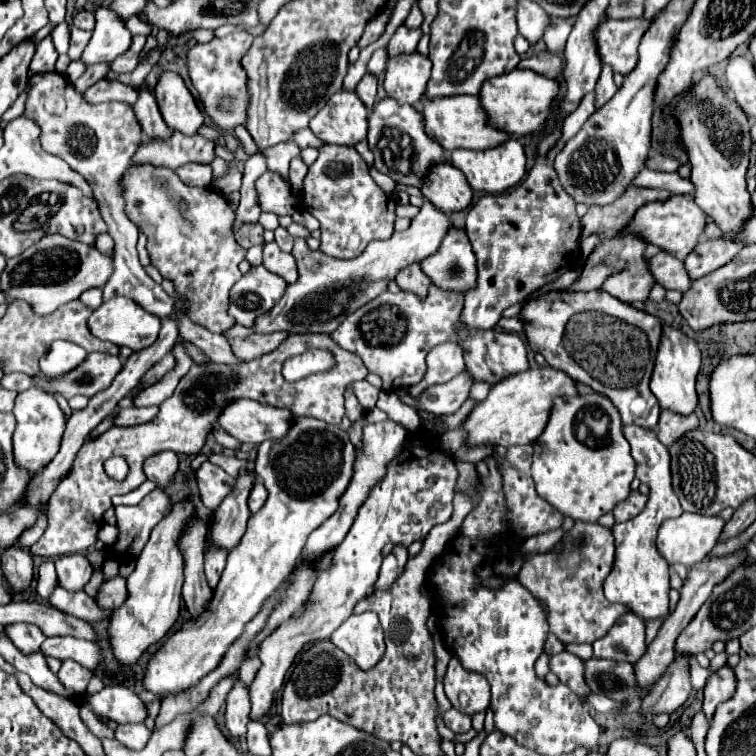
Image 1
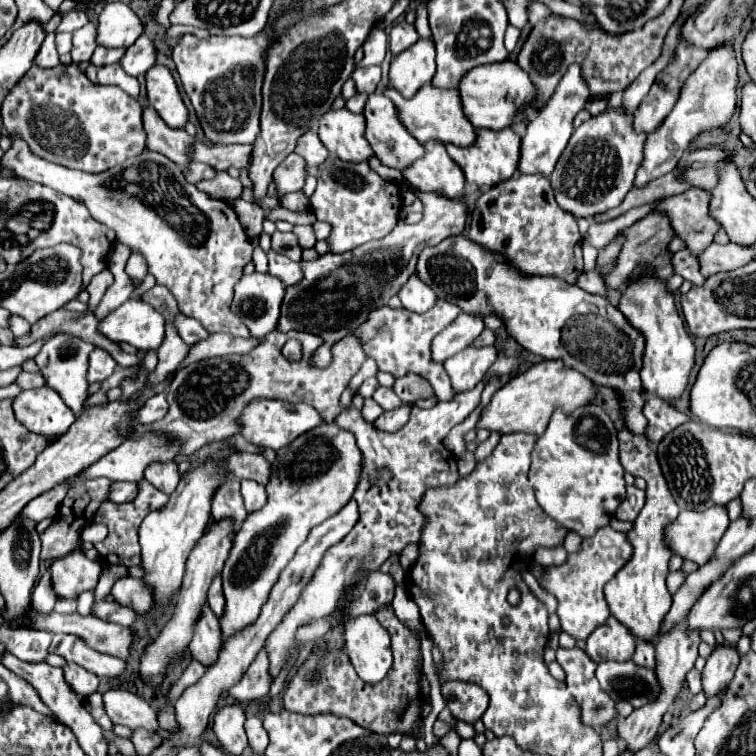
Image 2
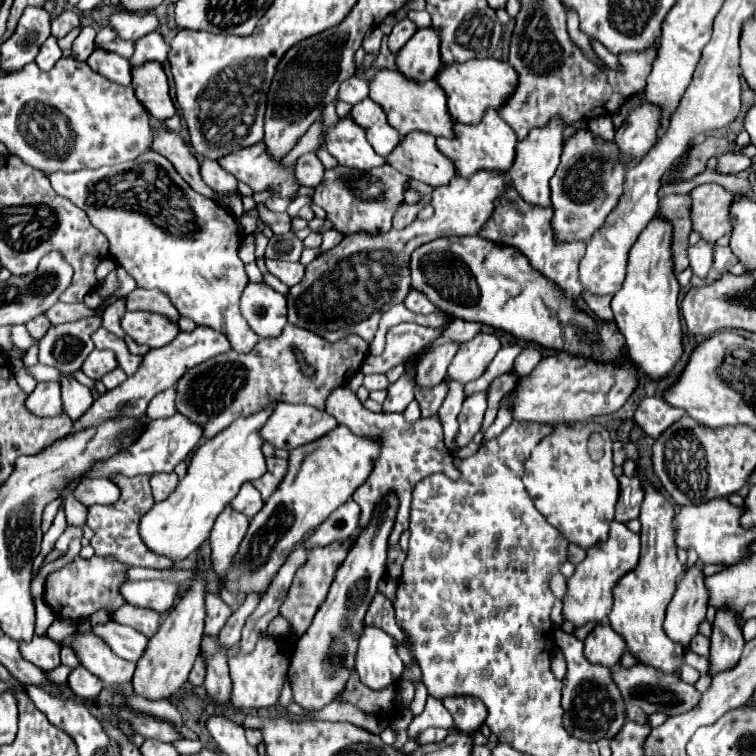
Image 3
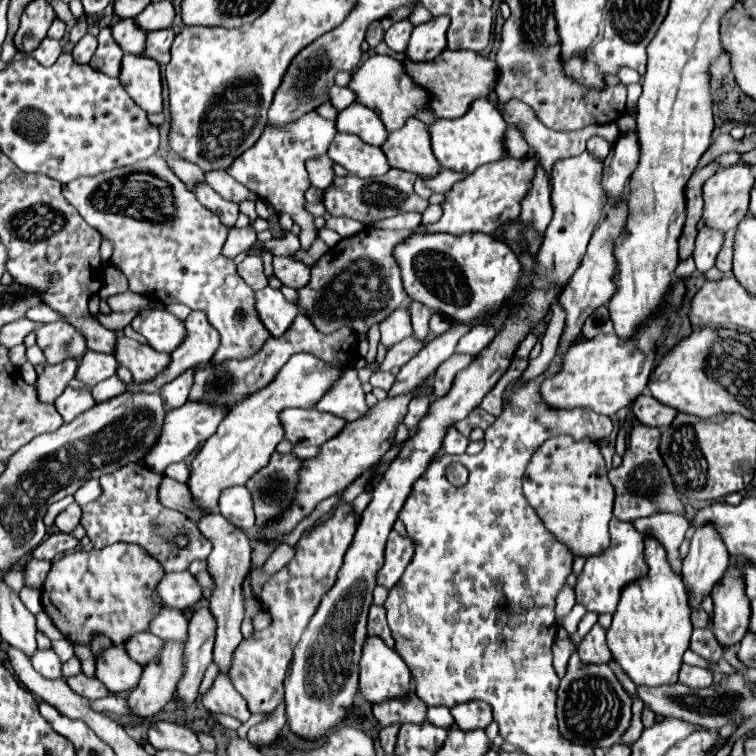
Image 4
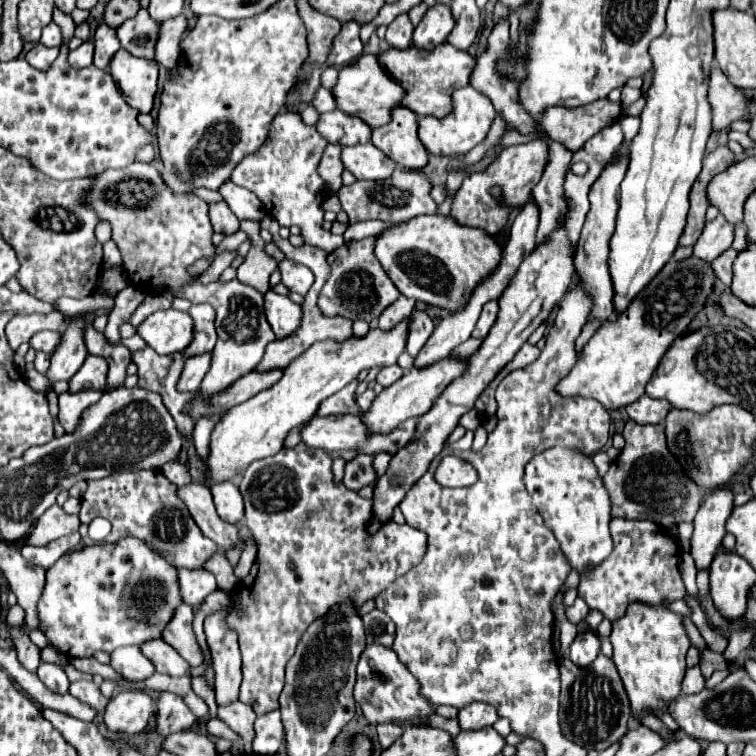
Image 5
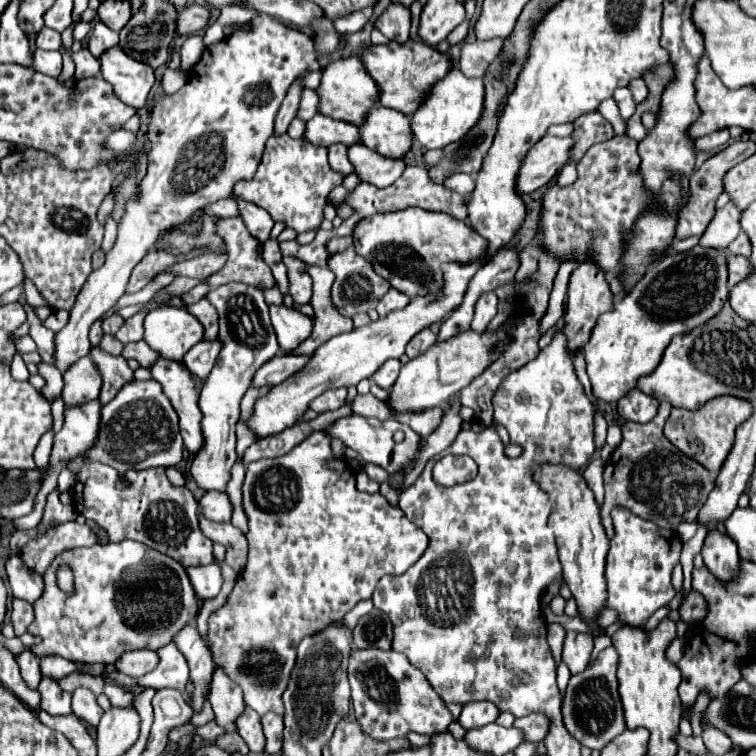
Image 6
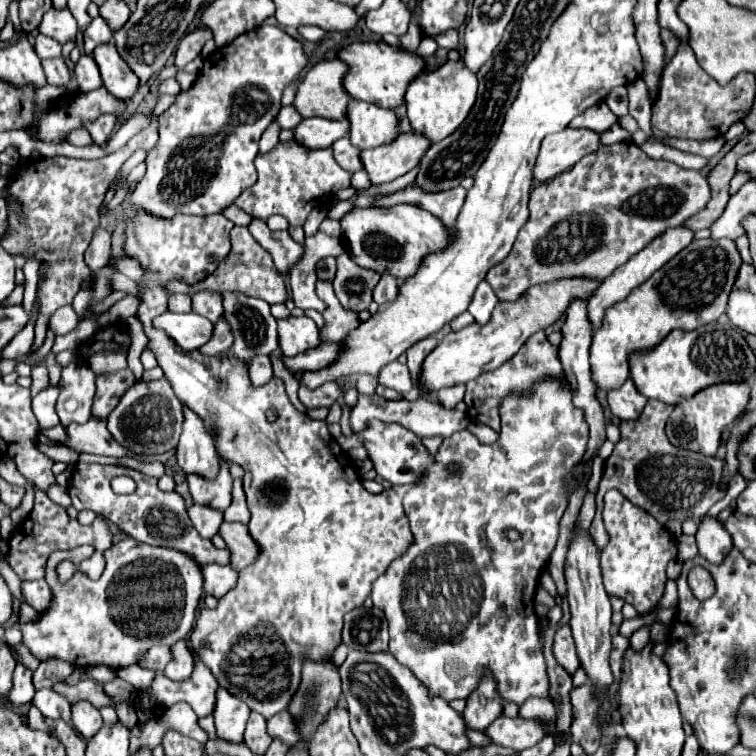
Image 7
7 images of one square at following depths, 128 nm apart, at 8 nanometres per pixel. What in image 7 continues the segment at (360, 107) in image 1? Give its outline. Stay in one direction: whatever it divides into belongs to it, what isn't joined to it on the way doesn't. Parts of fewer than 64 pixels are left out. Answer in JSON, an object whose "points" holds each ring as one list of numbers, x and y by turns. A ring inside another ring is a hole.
{"points":[[416,132,400,134,390,146,362,150,360,162,368,172,372,184,384,184,412,170,420,162,428,146,430,142,424,136,418,136]]}

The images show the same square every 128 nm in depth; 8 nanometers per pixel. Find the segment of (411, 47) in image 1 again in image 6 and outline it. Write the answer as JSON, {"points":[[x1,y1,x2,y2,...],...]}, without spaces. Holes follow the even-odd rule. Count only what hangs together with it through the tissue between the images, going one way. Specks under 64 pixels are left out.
{"points":[[390,4,388,10,378,18,376,28,394,42,408,42,410,40,410,10,402,4]]}

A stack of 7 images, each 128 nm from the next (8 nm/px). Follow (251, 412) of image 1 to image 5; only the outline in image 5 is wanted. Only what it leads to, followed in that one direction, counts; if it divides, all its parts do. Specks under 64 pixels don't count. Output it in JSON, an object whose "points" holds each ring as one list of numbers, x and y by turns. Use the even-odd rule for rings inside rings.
{"points":[[338,414,338,416,314,416,308,424,302,426,302,442,308,444,310,448,322,448,322,450,356,450,364,454,378,454,382,450,396,454,402,444,408,444,412,440,416,428,416,418,402,422,396,430,392,430,386,436,372,434,368,436,368,428,364,428,364,422,360,416,352,414]]}

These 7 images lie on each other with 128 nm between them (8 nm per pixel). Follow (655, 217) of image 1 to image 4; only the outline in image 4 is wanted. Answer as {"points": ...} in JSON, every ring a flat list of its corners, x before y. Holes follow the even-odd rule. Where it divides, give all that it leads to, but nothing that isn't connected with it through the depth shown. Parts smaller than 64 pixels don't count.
{"points":[[734,164,730,168,718,170,712,178,704,182,704,222,720,232,734,230,738,222,748,212,750,188,754,184,754,174,746,164]]}

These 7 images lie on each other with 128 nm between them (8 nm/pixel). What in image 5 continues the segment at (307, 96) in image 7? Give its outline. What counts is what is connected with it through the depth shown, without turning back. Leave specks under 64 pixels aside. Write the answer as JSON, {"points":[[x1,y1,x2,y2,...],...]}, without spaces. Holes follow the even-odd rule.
{"points":[[364,54,360,60,344,66,340,70,340,78,338,78,338,84,334,86,332,94,338,102,338,110,358,116,364,122,368,122,372,128,378,128,378,126,388,124,388,120,392,118,392,110,400,106,402,96,404,96,402,90,404,88,382,68,376,54]]}

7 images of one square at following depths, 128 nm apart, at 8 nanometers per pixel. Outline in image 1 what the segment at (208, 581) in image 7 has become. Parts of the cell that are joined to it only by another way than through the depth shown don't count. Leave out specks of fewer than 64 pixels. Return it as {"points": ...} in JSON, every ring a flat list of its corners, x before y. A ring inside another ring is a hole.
{"points":[[114,576,106,582,102,582,102,586,98,588,98,592,94,596,96,604,100,604,100,608,104,608,104,610,114,610,120,604,124,604,124,600,128,596,124,584,126,584,126,580,122,576]]}

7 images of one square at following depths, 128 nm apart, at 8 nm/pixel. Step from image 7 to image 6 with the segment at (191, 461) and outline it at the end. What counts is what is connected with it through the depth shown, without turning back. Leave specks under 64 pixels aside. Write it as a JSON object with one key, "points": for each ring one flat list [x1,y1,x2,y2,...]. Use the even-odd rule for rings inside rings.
{"points":[[158,358,150,366,150,374,156,382,160,382,164,394,168,396,180,418,180,434,184,438,186,450,196,454,204,444,200,430,202,412,198,408,200,386,192,380,188,368,184,368,184,364,176,360]]}

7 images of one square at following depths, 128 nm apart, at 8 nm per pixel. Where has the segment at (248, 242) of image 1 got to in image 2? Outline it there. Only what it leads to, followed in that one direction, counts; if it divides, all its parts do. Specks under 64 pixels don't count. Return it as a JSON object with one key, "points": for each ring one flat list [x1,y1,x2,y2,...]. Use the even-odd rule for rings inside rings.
{"points":[[242,198,234,200,234,202,232,202,232,208,234,208,234,212,238,214,240,224,244,226,246,236,250,236,250,240,254,240,256,236,260,236,260,232,262,232,262,220,264,220,264,216,266,216,264,210,252,206,250,202,246,202,246,200,242,200]]}

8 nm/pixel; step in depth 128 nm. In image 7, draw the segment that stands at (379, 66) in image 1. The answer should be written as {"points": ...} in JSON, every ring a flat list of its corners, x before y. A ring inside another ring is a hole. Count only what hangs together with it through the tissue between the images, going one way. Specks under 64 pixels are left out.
{"points":[[284,106,282,110,280,110,280,114,276,116,276,122,282,126,282,128,296,128,296,124,300,124,300,114,296,112,296,108,292,108,292,106]]}

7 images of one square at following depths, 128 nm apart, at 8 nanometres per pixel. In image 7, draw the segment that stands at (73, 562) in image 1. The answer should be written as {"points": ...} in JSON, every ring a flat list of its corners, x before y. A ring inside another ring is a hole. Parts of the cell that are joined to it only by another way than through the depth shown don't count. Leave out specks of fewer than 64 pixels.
{"points":[[124,538,118,544,112,544,104,552,106,568,98,580,90,580,84,572,76,572,76,576,68,584,60,584,56,576,56,566,62,560,70,560,74,564,80,564,82,560,90,558,94,554,92,546,80,546,64,552,54,552,48,558,46,564,46,582,52,588,52,604,48,610,42,612,42,618,36,622,22,624,20,630,24,634,24,644,28,644,30,652,38,660,48,658,62,658,70,662,76,668,86,666,98,666,104,664,112,670,136,664,138,656,152,646,172,646,178,640,188,638,194,626,196,608,202,598,202,572,200,566,186,554,176,552,172,548,154,548,148,544,140,544,134,538]]}

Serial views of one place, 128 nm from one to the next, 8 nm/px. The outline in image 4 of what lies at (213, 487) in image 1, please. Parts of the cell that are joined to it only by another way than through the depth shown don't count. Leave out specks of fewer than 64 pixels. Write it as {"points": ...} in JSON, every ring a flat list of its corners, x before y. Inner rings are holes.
{"points":[[220,512,208,514,198,522,200,532,212,542,212,552,208,556,208,574,214,580,214,590,212,590,212,598,210,598,210,610,218,622,218,630,216,630,216,646,214,646,214,662,220,666,222,674,228,674,230,662,232,662,232,654,236,650,236,646,242,640,240,634,240,624,244,618,244,596,242,596,242,582,244,578,250,574,252,570,252,546,250,546,250,538,230,520,226,520]]}

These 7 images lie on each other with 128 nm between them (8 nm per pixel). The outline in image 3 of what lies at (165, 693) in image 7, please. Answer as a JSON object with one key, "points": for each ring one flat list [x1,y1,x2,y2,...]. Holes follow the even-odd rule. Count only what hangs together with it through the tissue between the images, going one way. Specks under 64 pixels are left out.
{"points":[[122,604,114,614,112,620,118,624,126,624,132,626,134,630,138,630,144,636,154,636,158,626,160,626,160,614,146,610,146,608,136,608,130,604]]}

